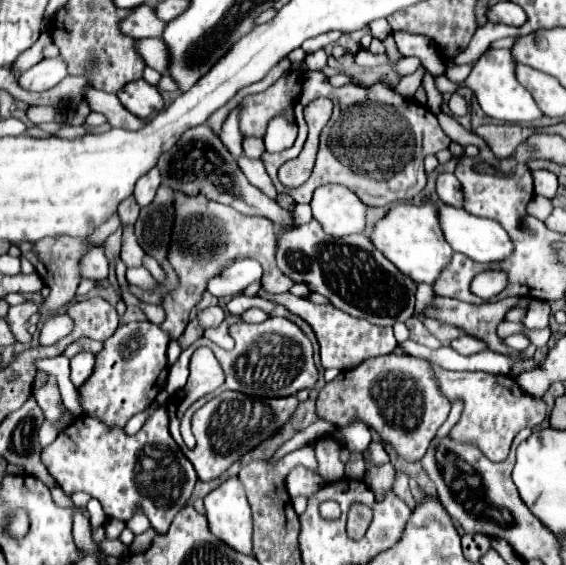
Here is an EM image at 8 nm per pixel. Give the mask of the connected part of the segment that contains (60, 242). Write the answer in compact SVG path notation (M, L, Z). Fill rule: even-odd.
M46 237L44 241L36 241L36 243L20 243L20 249L22 249L22 257L30 259L30 263L40 273L44 285L50 287L50 295L42 303L44 311L56 313L58 309L62 309L64 305L68 305L74 299L76 287L80 283L78 261L90 249L90 245L86 243L86 239L74 239L74 237L54 237L54 239L50 237L48 239Z

